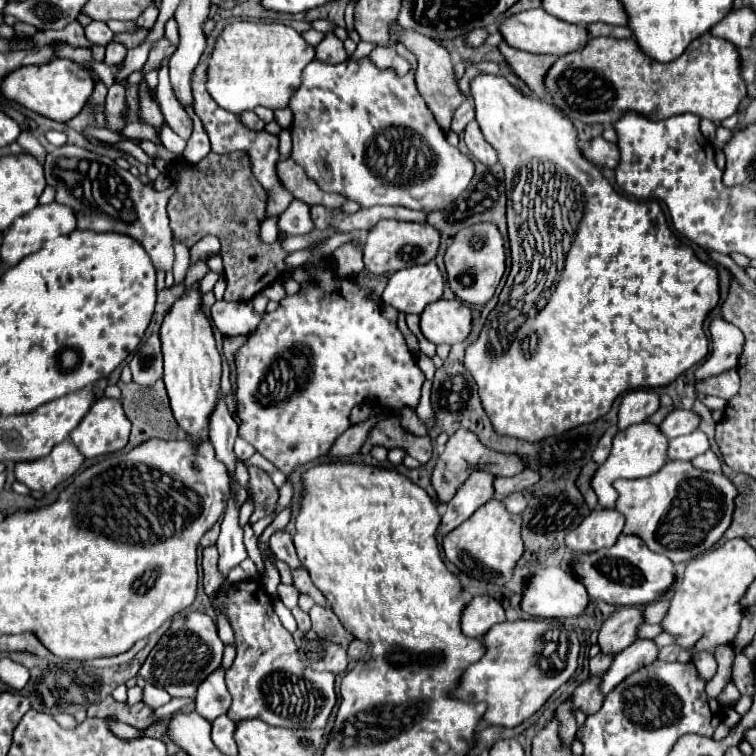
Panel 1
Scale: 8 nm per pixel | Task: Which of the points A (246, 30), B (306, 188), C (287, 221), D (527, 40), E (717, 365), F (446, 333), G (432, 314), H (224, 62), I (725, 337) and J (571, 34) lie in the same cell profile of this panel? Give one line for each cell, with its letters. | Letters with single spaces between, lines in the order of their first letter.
A H
B
C
D J
E I
F G

